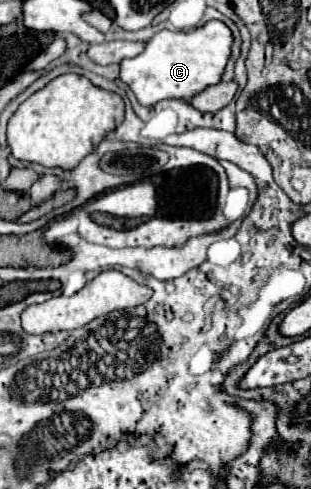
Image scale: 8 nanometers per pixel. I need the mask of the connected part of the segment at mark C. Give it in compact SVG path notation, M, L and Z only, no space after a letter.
M208 21L204 27L182 33L182 31L160 31L158 35L154 35L148 43L146 49L132 59L122 59L120 63L120 79L134 91L136 99L140 105L156 105L158 101L164 99L182 99L182 101L192 101L198 93L202 93L206 87L216 85L222 79L222 73L228 65L230 59L230 51L232 51L232 43L234 43L234 35L228 29L228 25L224 25L222 21Z

